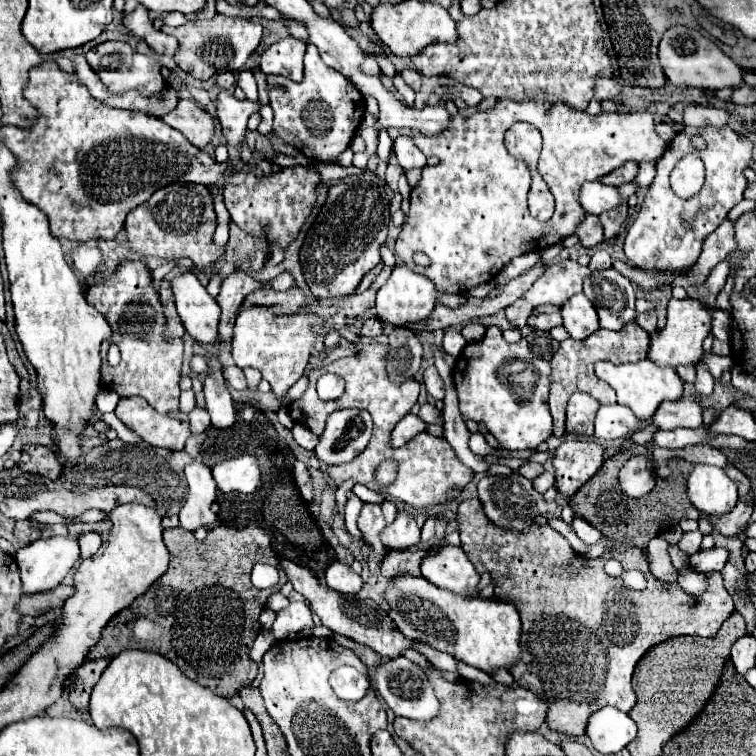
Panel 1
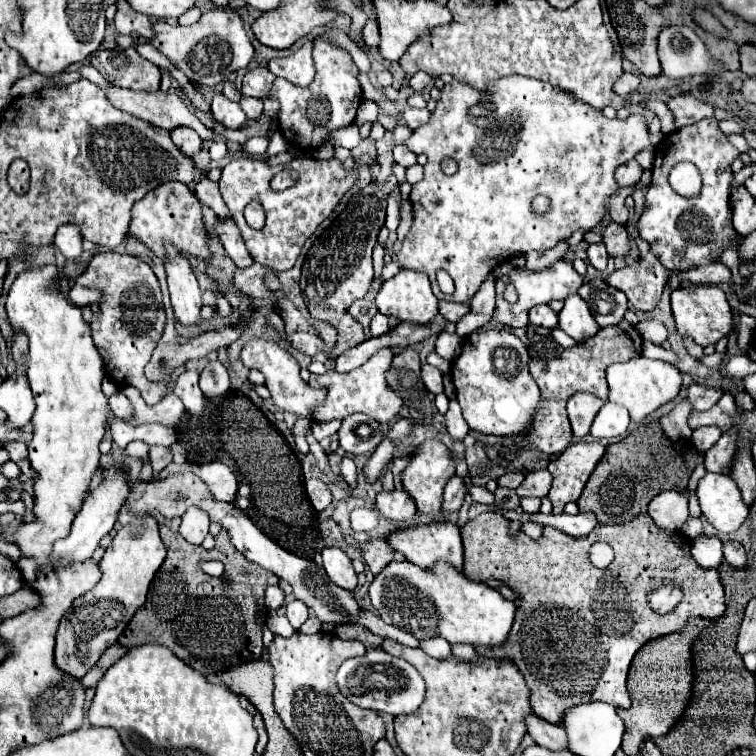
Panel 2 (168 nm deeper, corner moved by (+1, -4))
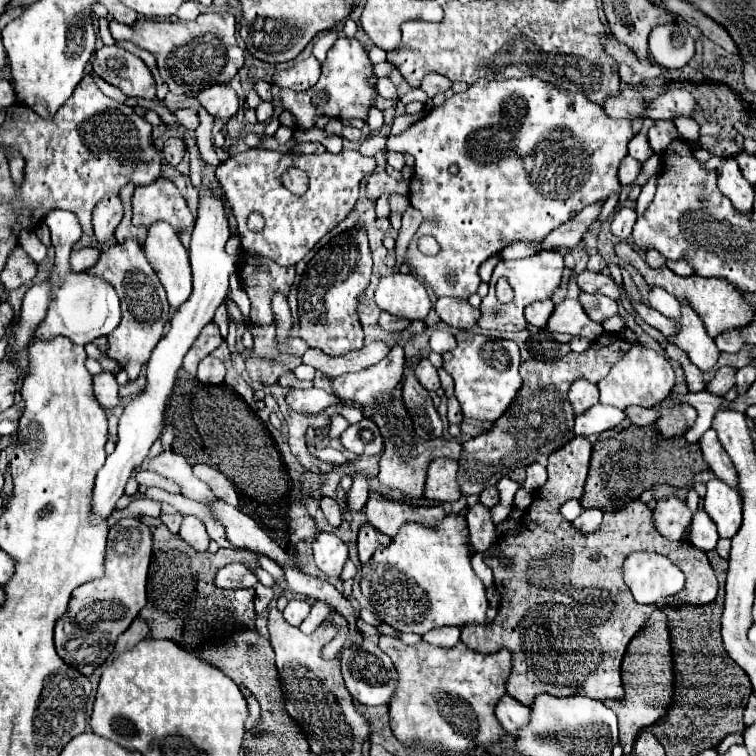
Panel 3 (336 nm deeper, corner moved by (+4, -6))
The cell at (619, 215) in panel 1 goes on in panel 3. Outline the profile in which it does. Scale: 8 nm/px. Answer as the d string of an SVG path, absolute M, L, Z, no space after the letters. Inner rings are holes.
M618 243L616 245L616 255L622 259L622 261L628 261L632 263L640 275L644 277L644 281L648 285L660 285L664 287L668 293L676 295L678 299L686 299L688 303L692 303L692 307L698 311L700 319L704 321L704 327L708 331L710 337L716 337L720 335L722 331L726 329L734 329L734 327L744 327L746 323L752 321L754 317L754 307L746 301L744 293L740 287L736 287L734 283L726 281L726 279L720 279L720 277L712 277L712 279L706 279L706 277L700 277L700 275L690 275L690 277L680 277L676 273L672 273L668 267L660 267L660 269L654 269L650 267L634 249L630 249L626 243Z

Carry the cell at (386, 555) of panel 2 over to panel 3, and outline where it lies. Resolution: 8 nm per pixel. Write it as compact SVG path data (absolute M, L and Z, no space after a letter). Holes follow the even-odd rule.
M364 523L360 527L360 533L358 533L358 553L360 553L360 563L366 563L370 561L370 557L374 555L376 547L380 545L380 537L386 537L382 535L376 527L372 527L370 523Z

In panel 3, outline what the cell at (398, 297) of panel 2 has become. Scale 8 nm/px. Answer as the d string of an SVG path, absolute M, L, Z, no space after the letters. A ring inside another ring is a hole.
M400 271L380 279L374 299L382 311L406 317L410 321L424 321L432 309L424 285L416 277Z

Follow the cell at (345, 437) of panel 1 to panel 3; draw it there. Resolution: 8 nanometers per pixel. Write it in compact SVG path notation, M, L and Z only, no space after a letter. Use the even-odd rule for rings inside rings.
M362 419L360 423L350 425L342 433L340 441L354 455L378 455L382 453L382 447L384 447L382 435L370 419Z

